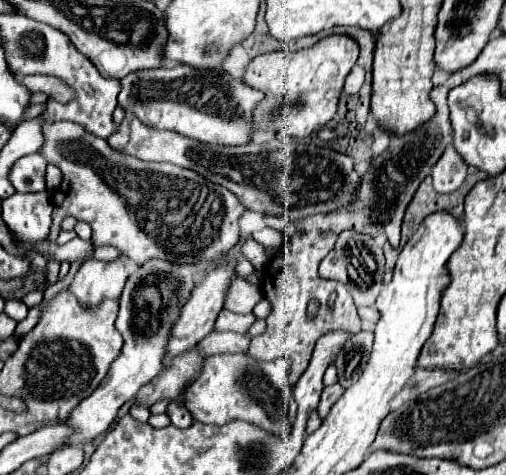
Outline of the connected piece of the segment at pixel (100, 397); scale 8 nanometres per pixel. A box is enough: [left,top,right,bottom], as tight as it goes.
[63,260,201,446]

